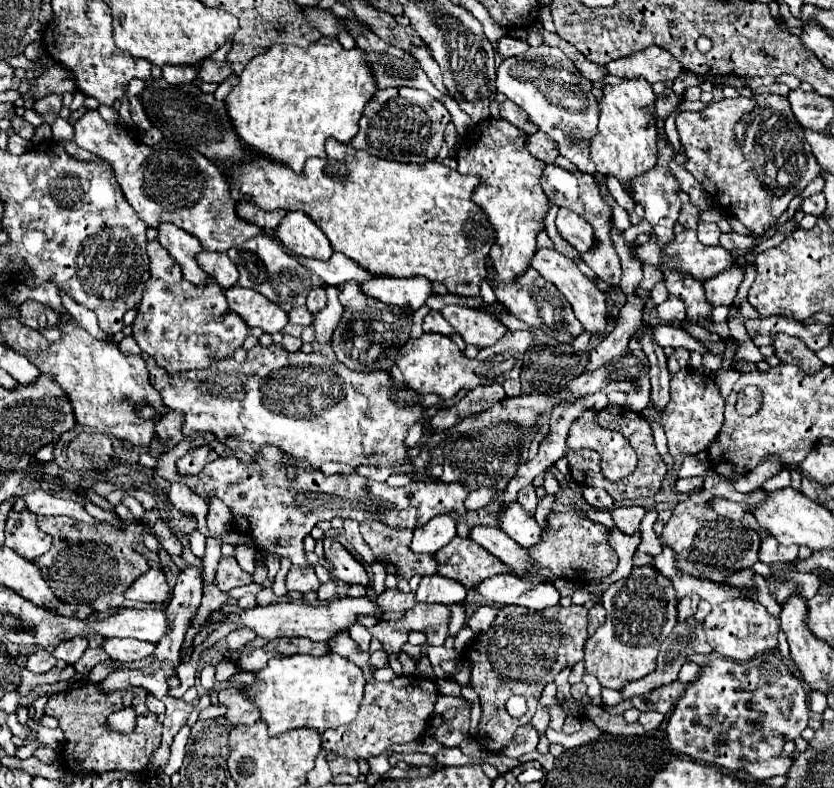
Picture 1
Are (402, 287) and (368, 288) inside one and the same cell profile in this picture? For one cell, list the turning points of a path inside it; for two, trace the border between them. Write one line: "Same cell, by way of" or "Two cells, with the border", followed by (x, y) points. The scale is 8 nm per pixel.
Same cell, by way of (385, 287)

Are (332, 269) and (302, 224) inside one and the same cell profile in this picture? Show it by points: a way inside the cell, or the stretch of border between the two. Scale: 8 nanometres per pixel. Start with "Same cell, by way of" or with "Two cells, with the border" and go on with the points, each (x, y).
Two cells, with the border (298, 257), (327, 261), (331, 259), (331, 256), (334, 254), (334, 251)

